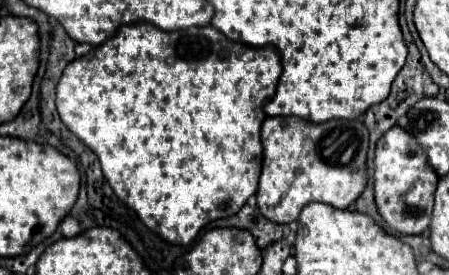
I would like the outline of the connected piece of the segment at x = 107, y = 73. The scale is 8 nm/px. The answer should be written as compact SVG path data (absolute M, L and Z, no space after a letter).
M132 23L120 27L120 33L102 43L100 47L92 49L88 55L74 59L62 73L62 79L56 87L56 107L62 117L62 121L68 125L68 129L78 135L100 159L104 177L112 185L114 193L132 209L138 213L138 217L144 221L148 229L158 233L162 239L174 245L190 245L202 227L206 227L208 213L210 219L222 219L236 215L242 205L248 201L258 191L258 179L262 171L262 143L260 143L260 127L262 121L266 119L264 105L268 99L274 97L278 79L282 73L282 63L280 63L280 53L276 47L250 47L244 43L236 43L226 39L224 33L214 29L212 25L204 27L190 27L182 31L162 31L152 23Z

